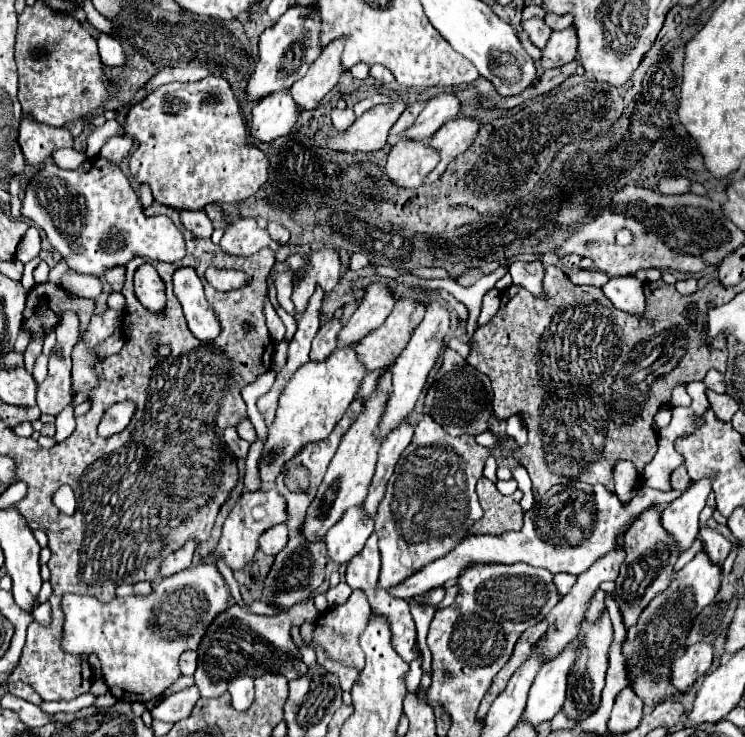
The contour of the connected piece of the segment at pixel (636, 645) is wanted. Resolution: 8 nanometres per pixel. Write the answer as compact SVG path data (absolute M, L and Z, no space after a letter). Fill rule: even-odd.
M700 550L692 558L692 562L688 562L682 570L678 570L672 584L648 604L638 624L628 628L628 640L624 642L628 674L630 674L634 692L642 698L646 706L654 708L658 702L662 702L670 694L672 658L684 644L688 630L692 628L692 620L698 616L698 612L704 606L708 606L714 600L716 590L720 590L720 580L722 580L722 566L712 564L712 560L708 560L708 552Z

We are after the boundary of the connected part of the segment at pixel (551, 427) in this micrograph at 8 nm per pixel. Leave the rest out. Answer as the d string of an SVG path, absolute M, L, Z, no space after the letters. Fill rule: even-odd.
M548 266L546 268L546 276L542 280L544 284L544 292L546 298L536 298L532 294L528 294L526 288L516 288L510 286L508 290L504 290L500 294L500 308L496 312L496 316L482 328L478 328L472 336L472 348L470 354L466 358L466 362L470 366L474 366L476 370L480 370L482 374L486 374L492 382L492 390L494 390L494 418L498 420L508 420L510 416L520 416L528 428L528 444L524 448L516 448L512 452L512 458L518 460L526 470L528 476L532 480L532 492L534 492L534 502L538 502L552 486L556 484L570 484L570 482L586 482L586 484L604 484L610 492L614 490L614 478L612 478L612 468L618 460L630 460L634 464L634 468L640 468L638 474L642 474L644 466L654 458L656 454L656 432L652 430L652 418L658 412L658 408L662 404L670 402L670 392L674 386L678 384L688 384L694 380L704 380L708 370L718 370L718 372L726 372L726 358L728 358L728 350L726 350L726 338L724 334L712 338L712 342L708 340L706 334L706 304L708 308L712 308L716 302L716 292L712 292L716 288L716 282L708 284L706 288L690 294L690 296L680 296L678 290L670 284L664 284L662 280L658 282L648 282L644 284L644 296L646 296L646 310L640 316L632 316L626 312L620 312L616 308L612 308L612 302L594 286L574 286L570 284L570 280L566 278L566 274L556 268L556 266ZM650 316L656 320L656 324L650 328L644 318ZM546 332L546 350L542 350L542 336ZM480 340L484 346L484 354L488 358L488 362L480 362Z

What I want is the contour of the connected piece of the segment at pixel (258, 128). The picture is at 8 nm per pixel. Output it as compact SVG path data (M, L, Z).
M274 92L252 108L250 138L254 142L272 142L294 128L298 114L300 108L288 92Z

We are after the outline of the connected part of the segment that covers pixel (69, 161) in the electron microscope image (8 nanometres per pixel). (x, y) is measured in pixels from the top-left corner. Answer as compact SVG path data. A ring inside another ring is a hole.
M60 148L60 150L56 150L54 154L52 154L52 160L60 166L60 168L66 168L66 170L76 170L84 160L86 160L86 154L82 154L82 152L76 152L76 150L64 150L64 148Z

